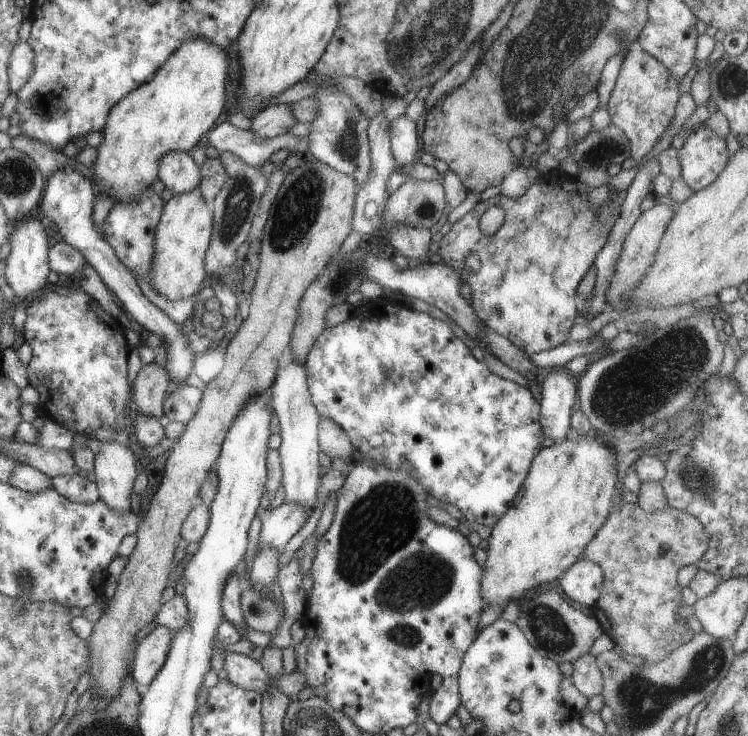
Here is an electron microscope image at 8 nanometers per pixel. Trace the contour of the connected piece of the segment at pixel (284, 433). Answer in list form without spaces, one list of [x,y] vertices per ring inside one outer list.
[[[291,359],[285,366],[279,366],[268,392],[271,396],[272,411],[279,425],[278,453],[282,468],[280,484],[284,490],[284,500],[309,507],[311,514],[320,479],[320,466],[317,463],[320,452],[318,447],[320,416],[310,397],[304,364]]]

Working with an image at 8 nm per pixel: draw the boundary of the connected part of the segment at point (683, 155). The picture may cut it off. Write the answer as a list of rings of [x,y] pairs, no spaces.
[[[705,122],[701,123],[686,136],[677,151],[680,179],[692,191],[705,188],[720,175],[730,155],[724,138],[717,136]]]

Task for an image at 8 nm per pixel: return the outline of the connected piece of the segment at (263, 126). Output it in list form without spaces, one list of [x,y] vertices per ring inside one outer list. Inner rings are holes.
[[[287,103],[269,104],[250,121],[249,130],[263,138],[283,134],[296,123],[291,107]]]

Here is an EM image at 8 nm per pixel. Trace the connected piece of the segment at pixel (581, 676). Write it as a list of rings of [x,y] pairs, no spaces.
[[[588,652],[576,658],[572,663],[570,679],[573,686],[587,698],[599,695],[602,691],[602,674],[595,657]]]

